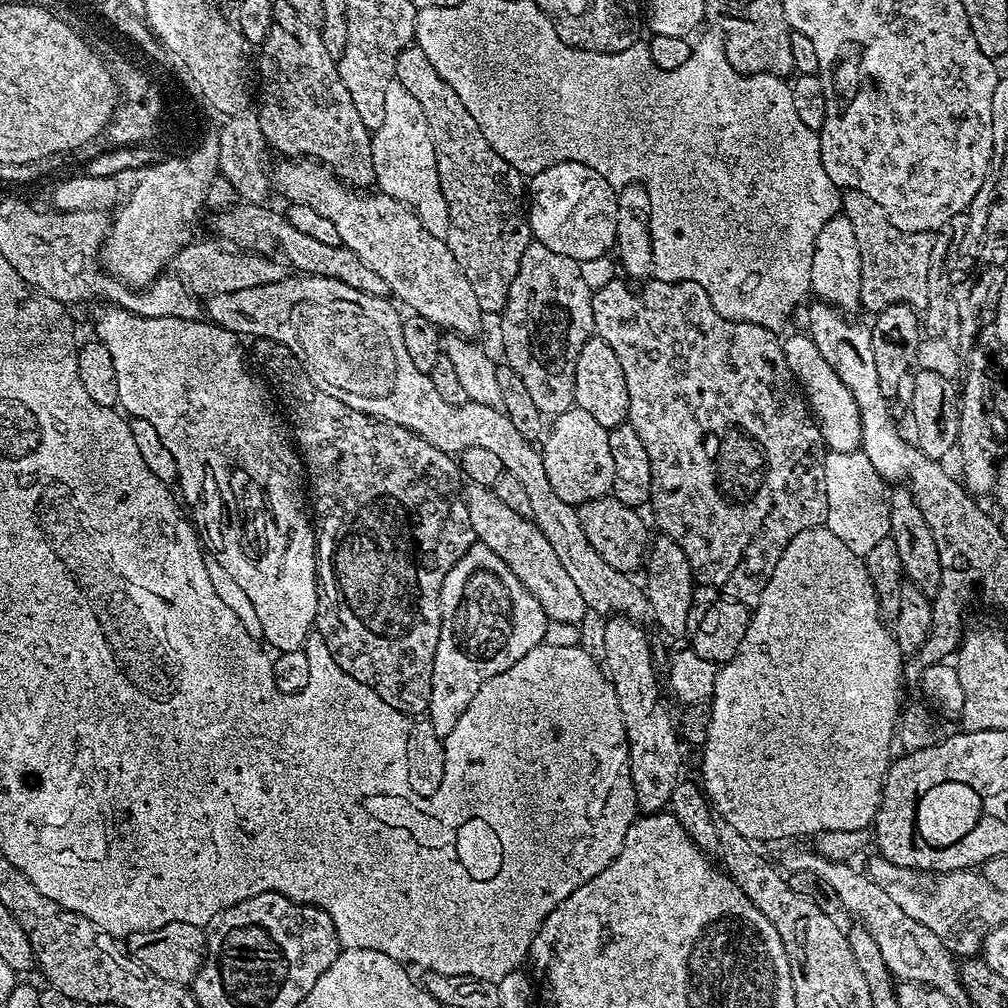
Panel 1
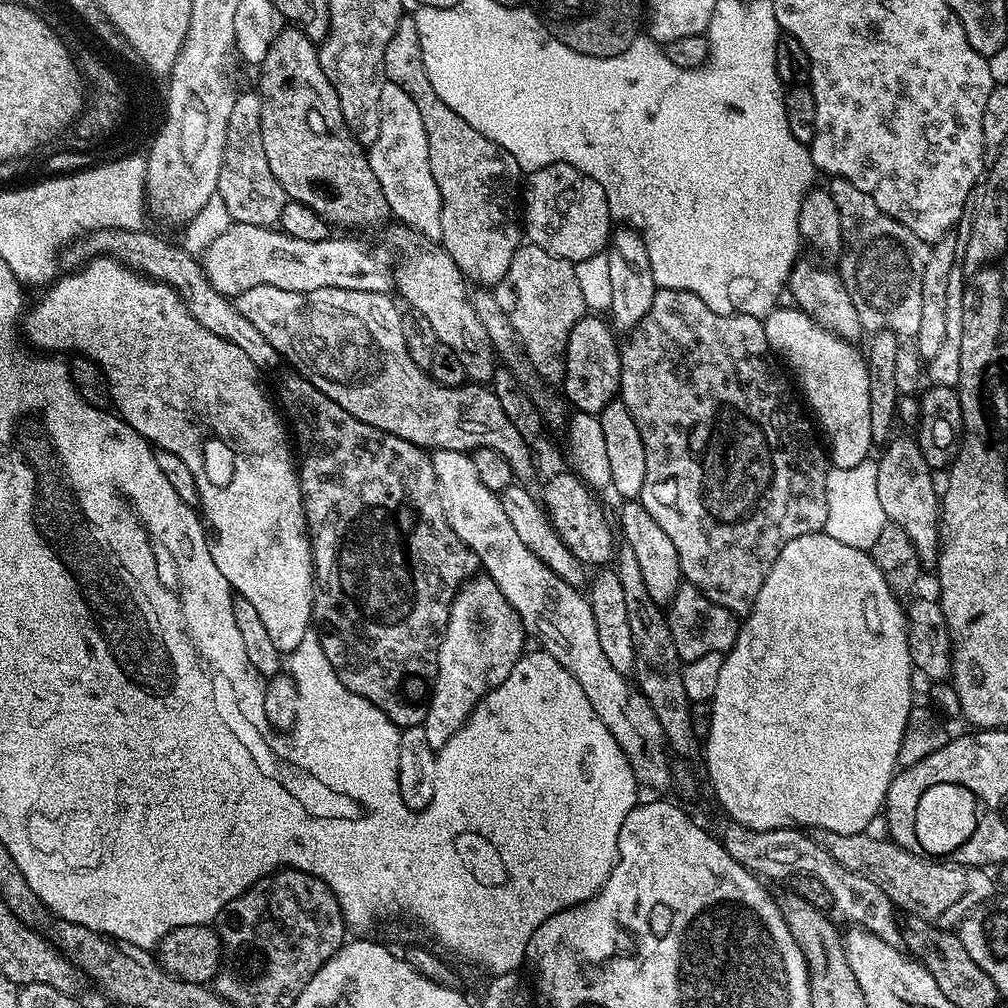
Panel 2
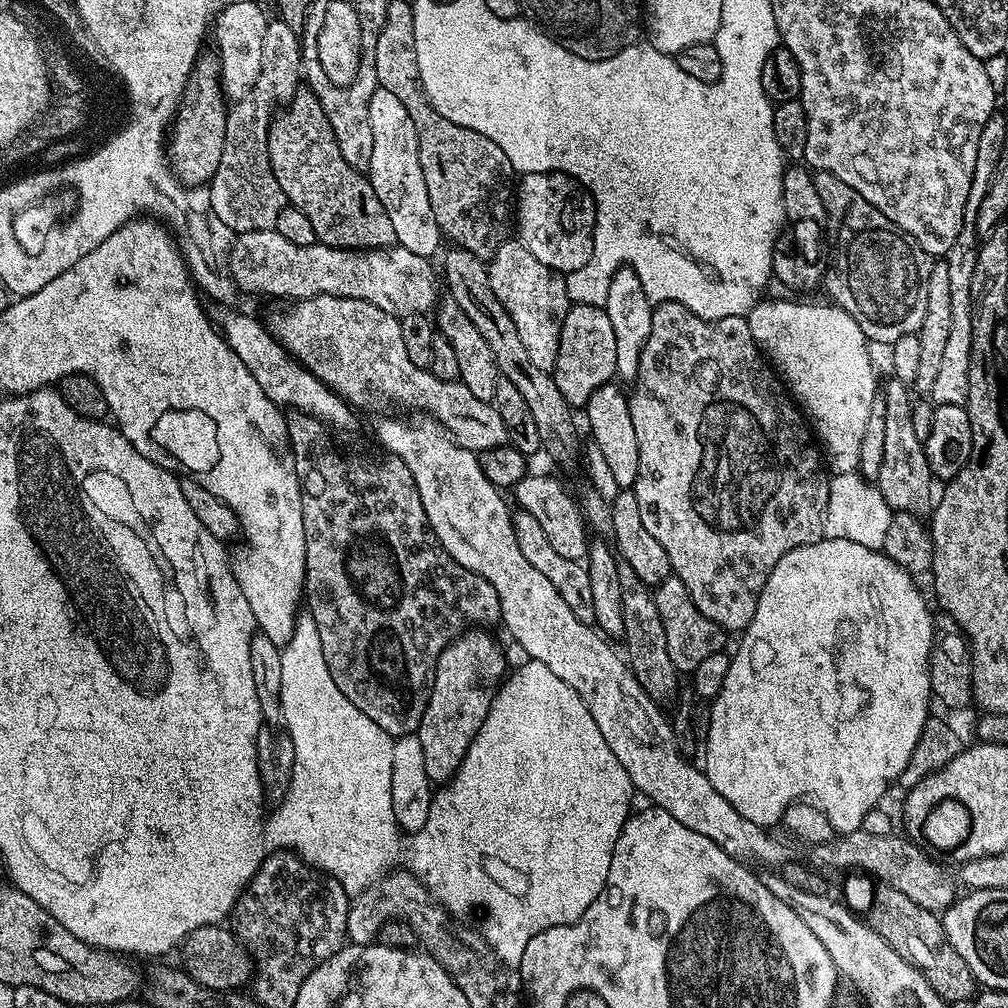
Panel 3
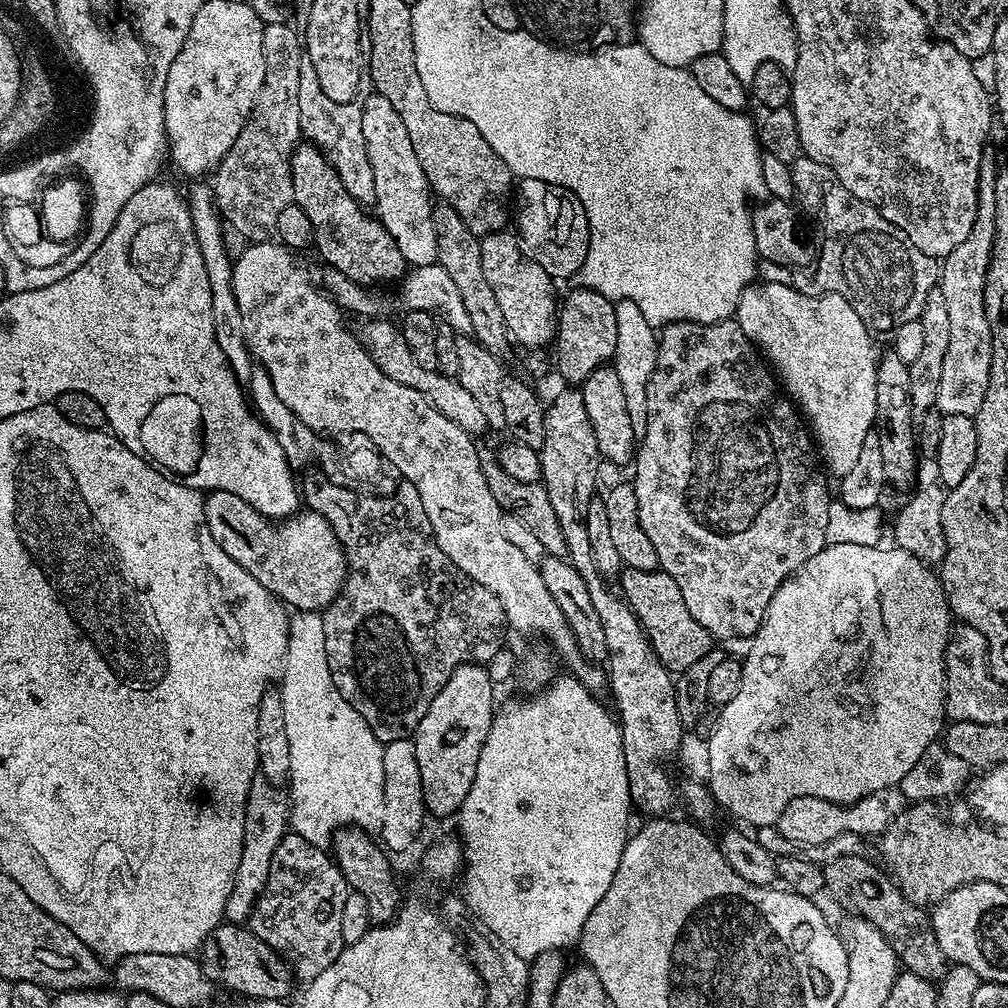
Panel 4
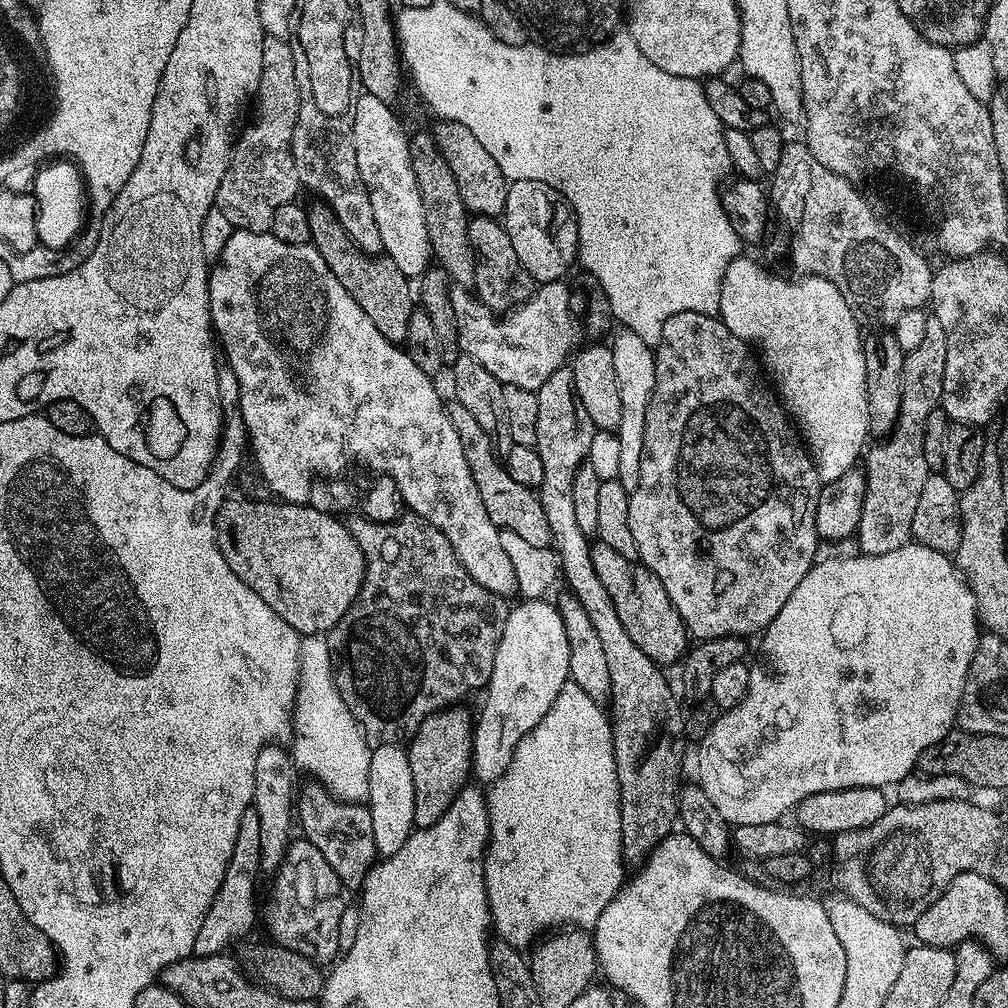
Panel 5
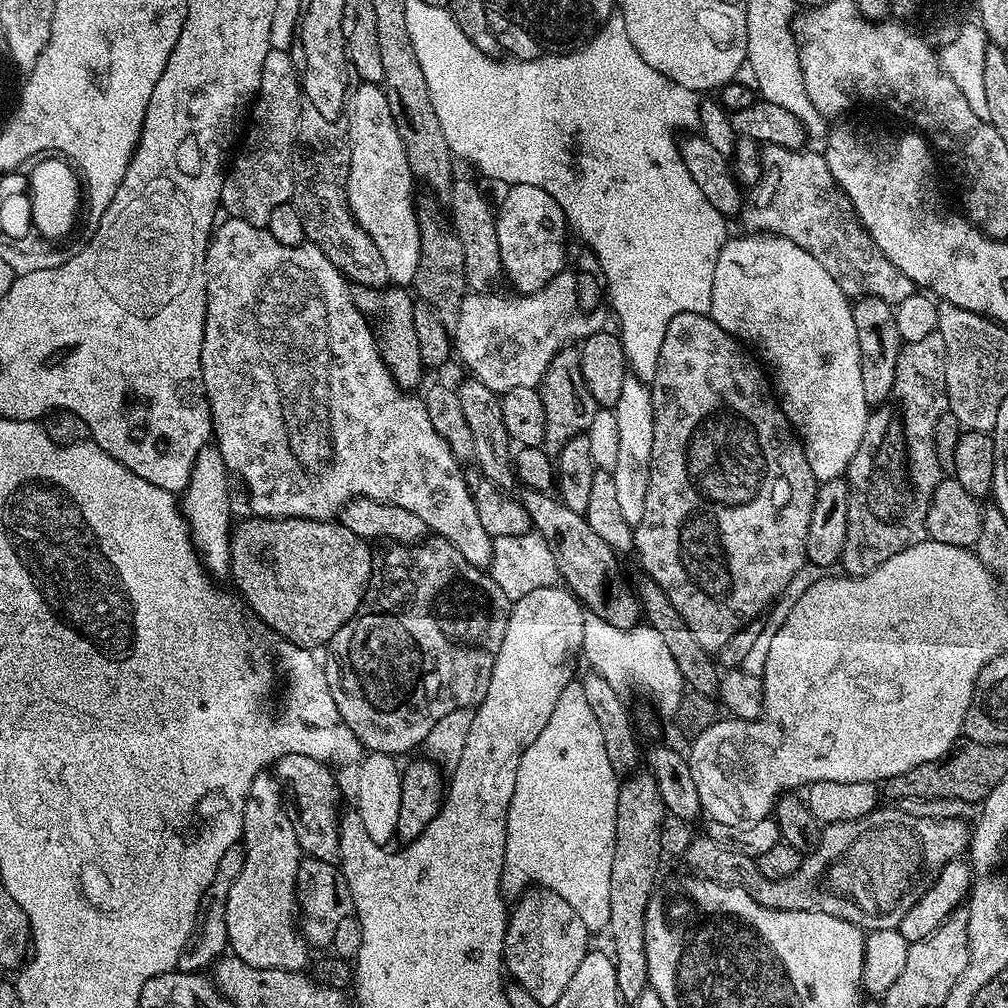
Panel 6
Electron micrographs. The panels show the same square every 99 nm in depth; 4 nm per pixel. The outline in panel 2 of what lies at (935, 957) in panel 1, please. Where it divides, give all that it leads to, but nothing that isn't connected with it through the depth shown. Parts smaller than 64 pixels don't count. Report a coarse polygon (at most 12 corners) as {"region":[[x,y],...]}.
{"region":[[728,822],[720,844],[757,878],[813,876],[849,925],[901,943],[892,899],[807,831]]}

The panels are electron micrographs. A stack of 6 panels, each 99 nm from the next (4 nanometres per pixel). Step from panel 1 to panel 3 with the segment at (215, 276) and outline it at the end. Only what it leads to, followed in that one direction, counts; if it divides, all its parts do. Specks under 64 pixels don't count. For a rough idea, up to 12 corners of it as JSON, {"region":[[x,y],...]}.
{"region":[[239,233],[241,293],[358,298],[426,314],[442,288],[429,257],[397,244],[306,247]]}

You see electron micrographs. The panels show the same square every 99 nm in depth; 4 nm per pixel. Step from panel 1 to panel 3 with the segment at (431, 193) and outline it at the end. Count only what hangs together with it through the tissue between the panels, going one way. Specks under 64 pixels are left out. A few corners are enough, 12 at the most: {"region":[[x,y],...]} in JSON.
{"region":[[378,86],[374,151],[366,175],[390,214],[396,244],[435,257],[418,130]]}

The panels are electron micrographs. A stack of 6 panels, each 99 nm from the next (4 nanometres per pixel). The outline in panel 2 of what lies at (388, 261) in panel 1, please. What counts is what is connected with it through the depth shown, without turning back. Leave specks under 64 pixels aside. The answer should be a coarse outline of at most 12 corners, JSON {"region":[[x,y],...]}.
{"region":[[393,223],[394,288],[469,381],[498,357],[469,285],[437,241]]}

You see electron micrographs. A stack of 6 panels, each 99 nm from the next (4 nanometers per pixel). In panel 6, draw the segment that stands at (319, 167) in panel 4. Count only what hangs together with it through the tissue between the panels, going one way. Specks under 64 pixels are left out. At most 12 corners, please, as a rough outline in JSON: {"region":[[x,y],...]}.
{"region":[[400,286],[357,287],[382,362],[402,389],[426,375],[414,300]]}

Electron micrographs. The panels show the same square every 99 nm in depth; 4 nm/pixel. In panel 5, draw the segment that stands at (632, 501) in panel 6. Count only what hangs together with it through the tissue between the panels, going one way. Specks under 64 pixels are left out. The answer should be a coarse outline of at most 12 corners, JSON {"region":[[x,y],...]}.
{"region":[[622,328],[610,342],[621,395],[617,480],[641,478],[653,347]]}

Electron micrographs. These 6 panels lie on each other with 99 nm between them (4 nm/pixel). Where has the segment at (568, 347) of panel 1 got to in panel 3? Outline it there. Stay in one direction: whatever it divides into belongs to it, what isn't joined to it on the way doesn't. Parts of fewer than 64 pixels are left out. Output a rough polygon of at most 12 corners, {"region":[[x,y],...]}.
{"region":[[516,238],[487,265],[530,359],[551,372],[570,307],[565,273]]}

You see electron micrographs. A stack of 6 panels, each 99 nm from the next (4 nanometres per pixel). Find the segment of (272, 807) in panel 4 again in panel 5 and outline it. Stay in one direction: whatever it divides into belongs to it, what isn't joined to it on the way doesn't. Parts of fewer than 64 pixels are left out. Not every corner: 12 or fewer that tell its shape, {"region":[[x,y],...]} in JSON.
{"region":[[256,809],[202,918],[193,953],[221,955],[258,920],[262,876]]}

